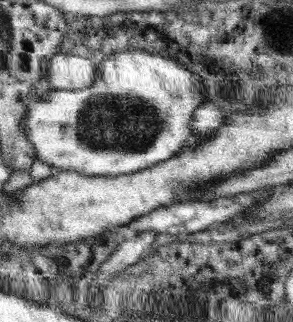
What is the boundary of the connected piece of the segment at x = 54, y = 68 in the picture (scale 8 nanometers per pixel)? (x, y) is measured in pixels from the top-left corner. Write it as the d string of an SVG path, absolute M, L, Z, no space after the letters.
M59 54L50 61L50 72L46 79L51 92L84 89L94 81L97 72L98 69L88 59Z

